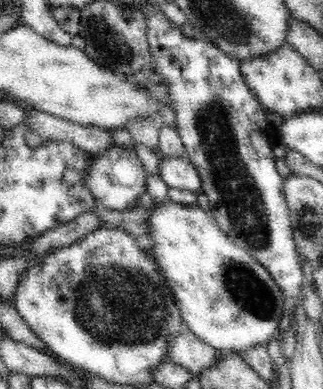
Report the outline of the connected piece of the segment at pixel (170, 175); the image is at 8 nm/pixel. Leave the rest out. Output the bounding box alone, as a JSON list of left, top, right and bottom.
[158,155,201,193]

